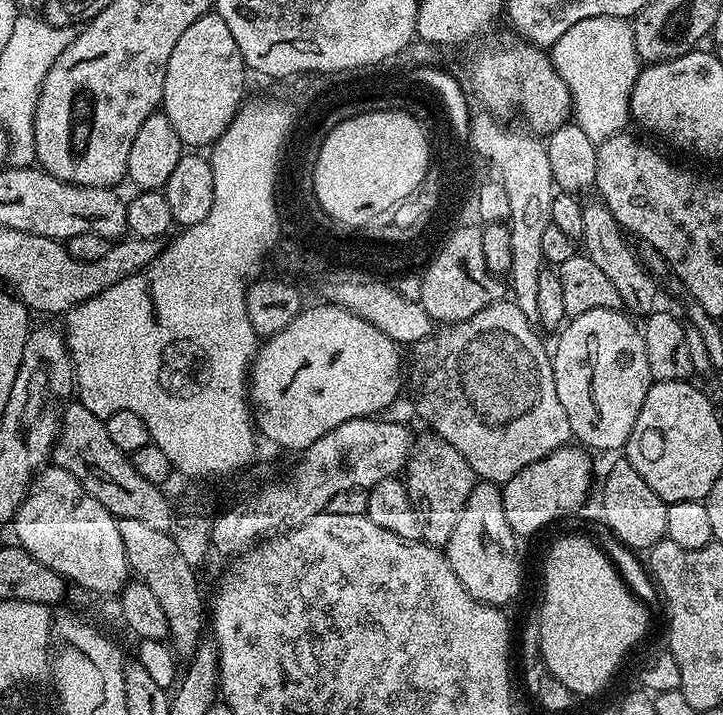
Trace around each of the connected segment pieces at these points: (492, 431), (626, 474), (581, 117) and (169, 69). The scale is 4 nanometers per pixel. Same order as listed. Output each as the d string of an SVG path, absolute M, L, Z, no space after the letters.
M501 298L478 310L474 318L445 327L440 330L444 332L437 331L410 348L412 373L407 373L406 384L412 387L417 414L432 423L435 435L450 442L484 482L503 486L518 470L565 447L573 439L566 410L558 402L552 357L532 326L533 321L515 302Z
M627 458L620 461L604 476L604 489L600 492L600 508L604 511L603 523L607 525L626 547L633 550L650 550L666 537L666 510L668 505L642 479L642 474L630 466Z
M603 16L602 18L586 18L584 22L577 22L574 26L570 26L570 30L566 30L566 34L562 34L562 38L558 38L558 42L553 44L550 49L550 55L552 58L552 65L558 70L560 77L566 86L570 90L572 95L572 116L574 117L574 123L578 126L582 126L582 131L586 133L586 138L590 138L597 146L606 138L611 136L619 136L625 131L624 128L627 124L630 124L630 117L632 111L630 110L630 94L634 90L634 82L638 78L640 69L642 67L642 61L636 52L634 46L634 30L632 29L631 23L628 20L622 18L614 18L613 16Z
M210 10L198 22L190 22L174 45L170 54L170 62L166 66L166 78L164 79L164 98L162 111L166 118L170 118L170 126L174 126L174 134L178 134L180 143L192 150L203 149L216 143L219 136L225 135L233 118L242 107L240 99L244 96L244 72L246 65L242 54L238 50L238 42L234 42L234 34L230 34L230 26L215 11Z

